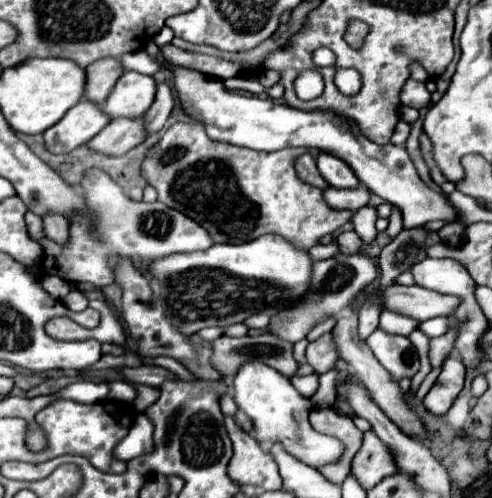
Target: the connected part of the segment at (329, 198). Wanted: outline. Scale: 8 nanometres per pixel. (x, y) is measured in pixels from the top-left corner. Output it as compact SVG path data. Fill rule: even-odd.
M361 185L359 189L333 189L333 187L323 189L323 199L333 209L357 211L367 205L369 195L371 193L369 193L369 189L365 189L365 185Z

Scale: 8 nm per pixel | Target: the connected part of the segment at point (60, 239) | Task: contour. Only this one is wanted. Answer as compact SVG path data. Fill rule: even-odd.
M45 215L43 217L43 227L45 227L45 233L51 241L59 243L59 245L65 245L67 239L69 239L69 223L61 217L61 215Z

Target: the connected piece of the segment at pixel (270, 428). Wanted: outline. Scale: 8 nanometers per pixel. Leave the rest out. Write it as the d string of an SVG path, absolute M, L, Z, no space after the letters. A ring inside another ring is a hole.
M261 363L243 365L233 379L233 399L237 407L253 421L257 443L281 443L289 455L313 469L319 469L341 457L343 443L311 429L307 419L311 411L311 401L301 397L293 389L291 381L275 369L269 369Z

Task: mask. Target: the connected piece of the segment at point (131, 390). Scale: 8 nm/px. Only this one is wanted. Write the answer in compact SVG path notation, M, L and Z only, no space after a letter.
M111 381L109 383L109 399L131 403L137 399L137 389L125 381Z

